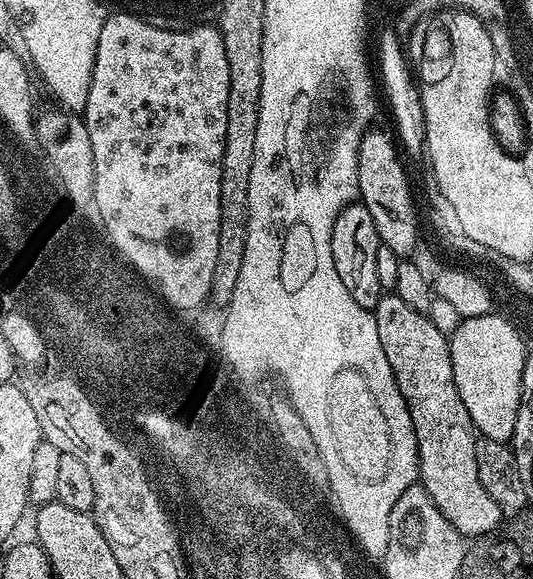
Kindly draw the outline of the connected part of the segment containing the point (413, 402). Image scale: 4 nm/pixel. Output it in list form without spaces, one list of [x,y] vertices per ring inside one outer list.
[[[394,291],[380,297],[373,312],[385,359],[393,367],[397,387],[413,419],[419,456],[418,484],[464,538],[495,532],[504,524],[505,511],[481,487],[477,475],[477,430],[465,403],[461,403],[461,395],[457,395],[448,334],[437,331],[427,314],[413,311]]]

